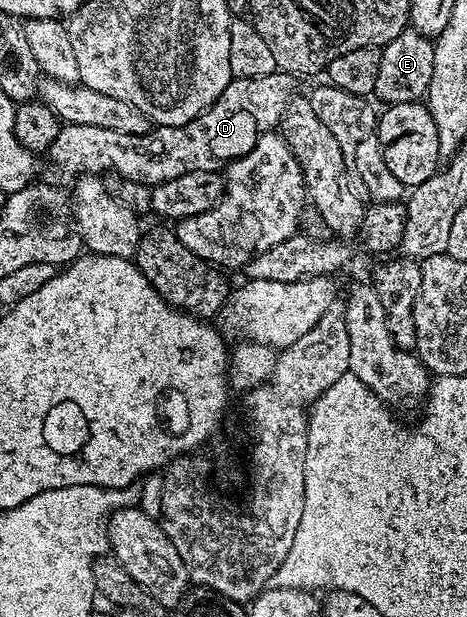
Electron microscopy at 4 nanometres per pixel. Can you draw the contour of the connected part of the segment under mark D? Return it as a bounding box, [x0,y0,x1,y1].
[48,72,296,188]

